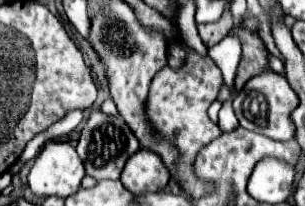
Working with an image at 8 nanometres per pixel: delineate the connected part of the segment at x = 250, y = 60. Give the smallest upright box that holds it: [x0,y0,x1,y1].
[229,27,267,91]

